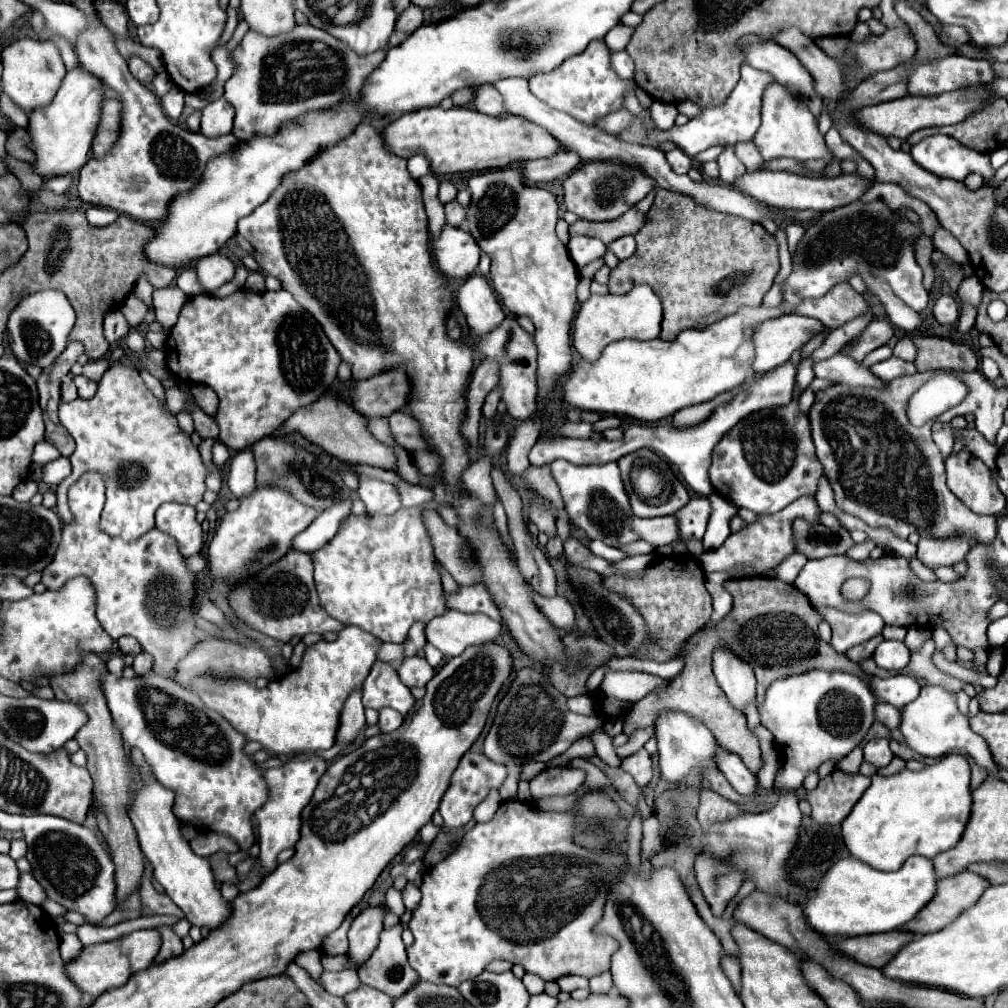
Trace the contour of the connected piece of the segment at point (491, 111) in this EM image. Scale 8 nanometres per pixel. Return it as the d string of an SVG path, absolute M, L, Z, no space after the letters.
M479 85L475 89L473 103L475 103L477 111L481 111L485 115L491 115L491 117L501 117L501 115L507 113L505 107L503 107L501 95L497 93L497 89L493 85Z

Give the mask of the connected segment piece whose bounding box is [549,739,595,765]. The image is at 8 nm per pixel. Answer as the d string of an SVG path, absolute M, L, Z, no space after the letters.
M579 739L579 741L575 741L575 743L567 749L565 755L553 759L549 765L567 765L573 757L587 757L587 755L595 755L595 753L593 753L593 745L591 745L589 739Z

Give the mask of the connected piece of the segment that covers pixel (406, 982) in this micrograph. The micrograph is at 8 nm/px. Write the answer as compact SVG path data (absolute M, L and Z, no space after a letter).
M401 925L383 929L377 949L359 967L361 983L379 989L393 999L407 993L419 981L417 973L407 963L401 931Z

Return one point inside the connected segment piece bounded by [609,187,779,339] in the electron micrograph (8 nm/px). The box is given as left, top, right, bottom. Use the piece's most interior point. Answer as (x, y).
(707, 266)

